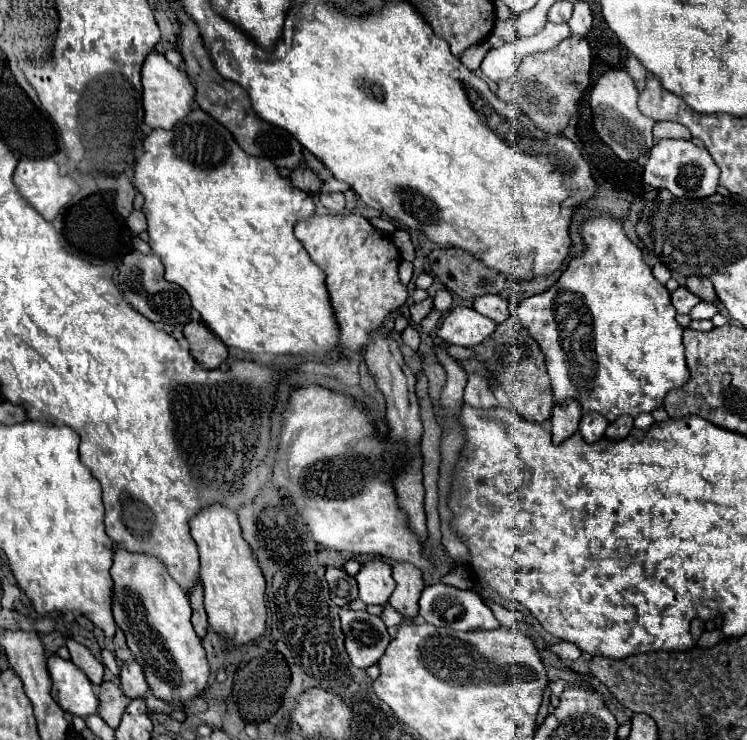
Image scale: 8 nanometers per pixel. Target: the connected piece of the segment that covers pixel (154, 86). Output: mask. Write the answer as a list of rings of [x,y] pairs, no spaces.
[[[151,52],[147,60],[143,62],[141,70],[141,82],[143,82],[143,110],[145,110],[145,124],[149,128],[173,128],[187,112],[193,108],[195,88],[191,86],[189,78],[177,70],[173,64],[165,60],[163,54]]]

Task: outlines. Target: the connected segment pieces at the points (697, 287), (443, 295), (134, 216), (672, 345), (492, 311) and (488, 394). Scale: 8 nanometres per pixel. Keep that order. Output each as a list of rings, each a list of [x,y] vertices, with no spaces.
[[[689,276],[687,282],[685,282],[685,286],[687,286],[693,294],[697,294],[701,300],[705,300],[705,302],[715,302],[715,300],[717,300],[717,296],[715,296],[715,292],[713,292],[711,280],[707,280],[705,276]]]
[[[443,288],[443,290],[439,290],[439,292],[435,294],[435,298],[433,298],[433,310],[447,312],[449,306],[451,306],[451,294]]]
[[[133,210],[133,212],[129,214],[129,218],[125,220],[125,224],[127,224],[127,228],[129,228],[133,234],[141,234],[143,230],[147,230],[147,218],[145,218],[145,214],[143,214],[141,210]]]
[[[609,216],[593,218],[583,224],[581,234],[587,244],[585,254],[569,262],[553,288],[523,300],[515,316],[545,356],[545,368],[557,404],[573,398],[581,404],[583,416],[597,412],[609,422],[615,422],[623,414],[635,418],[643,412],[653,412],[663,406],[667,392],[681,388],[689,380],[681,340],[683,328],[675,320],[669,292],[655,280],[651,268],[643,260],[643,252],[625,236],[617,220]]]
[[[485,294],[485,296],[481,296],[481,298],[475,298],[475,300],[473,300],[473,308],[475,308],[479,314],[491,318],[491,320],[497,322],[497,324],[503,322],[503,320],[507,320],[507,318],[511,316],[511,310],[509,310],[507,300],[501,298],[501,296],[497,296],[497,294]]]
[[[470,374],[464,389],[463,402],[476,408],[495,408],[498,406],[489,382],[478,374]]]

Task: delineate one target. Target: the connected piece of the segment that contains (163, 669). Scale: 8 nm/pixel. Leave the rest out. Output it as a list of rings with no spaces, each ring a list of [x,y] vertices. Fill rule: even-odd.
[[[123,548],[115,550],[111,578],[115,582],[115,588],[113,588],[115,624],[125,632],[127,646],[135,654],[135,660],[141,664],[153,696],[157,696],[159,700],[167,704],[173,704],[173,712],[169,714],[169,718],[183,722],[187,704],[193,698],[203,694],[207,680],[209,680],[209,662],[205,658],[201,640],[191,626],[191,606],[189,606],[187,594],[175,584],[175,580],[171,580],[171,576],[165,572],[165,566],[157,562],[153,556],[131,554]]]

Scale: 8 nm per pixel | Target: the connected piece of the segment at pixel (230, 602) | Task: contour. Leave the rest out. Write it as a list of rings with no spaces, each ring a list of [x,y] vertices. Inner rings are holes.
[[[223,506],[205,508],[191,522],[191,536],[201,556],[201,582],[205,588],[205,610],[209,626],[225,638],[227,650],[243,646],[265,632],[265,578],[249,544],[241,536],[237,516]]]

